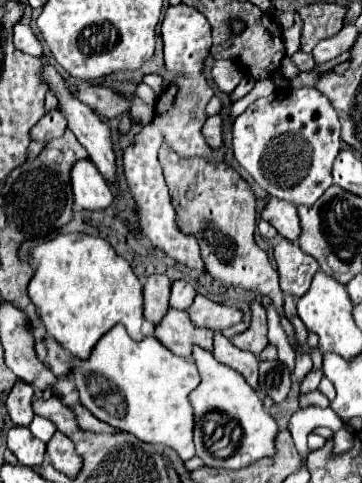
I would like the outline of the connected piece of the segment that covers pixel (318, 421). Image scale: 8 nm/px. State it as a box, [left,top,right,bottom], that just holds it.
[289,408,345,458]

